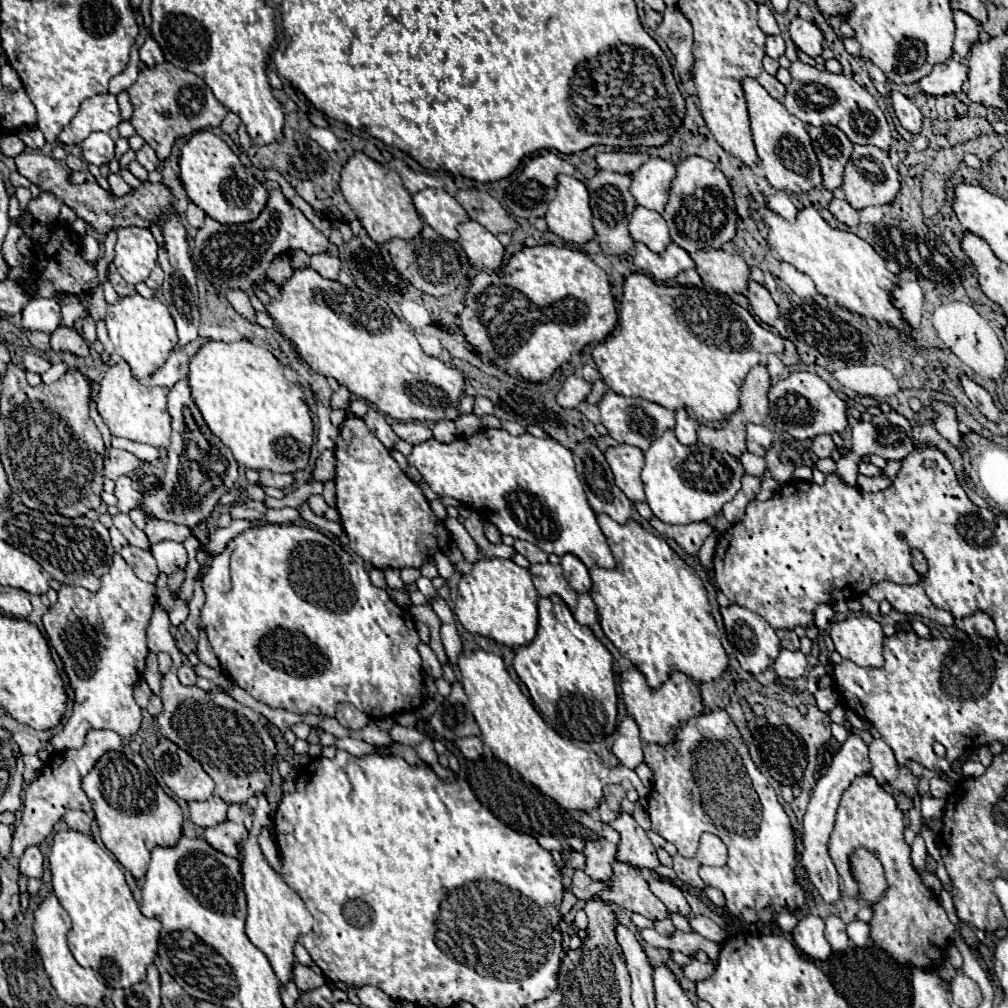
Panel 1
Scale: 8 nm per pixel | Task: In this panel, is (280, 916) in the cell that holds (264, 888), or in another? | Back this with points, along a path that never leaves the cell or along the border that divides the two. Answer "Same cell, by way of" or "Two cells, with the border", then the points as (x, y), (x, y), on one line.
Same cell, by way of (273, 902)

